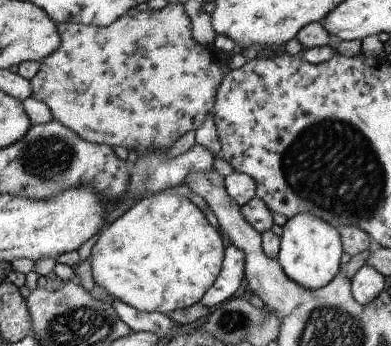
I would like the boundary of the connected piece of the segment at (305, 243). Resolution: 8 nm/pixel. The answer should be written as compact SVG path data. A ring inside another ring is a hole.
M304 213L288 219L283 226L280 240L277 260L284 272L305 289L325 287L342 270L340 263L340 256L344 252L342 233L323 218L316 217L312 213Z

